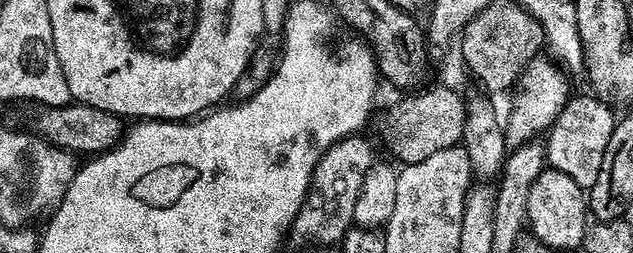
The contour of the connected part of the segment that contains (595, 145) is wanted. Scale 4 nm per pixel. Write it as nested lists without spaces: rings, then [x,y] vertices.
[[[590,95],[579,98],[576,96],[570,100],[554,128],[553,141],[550,145],[548,143],[545,149],[546,160],[554,170],[567,173],[586,189],[592,188],[599,179],[598,171],[604,170],[617,124],[616,118],[613,119],[610,104],[598,96]]]

